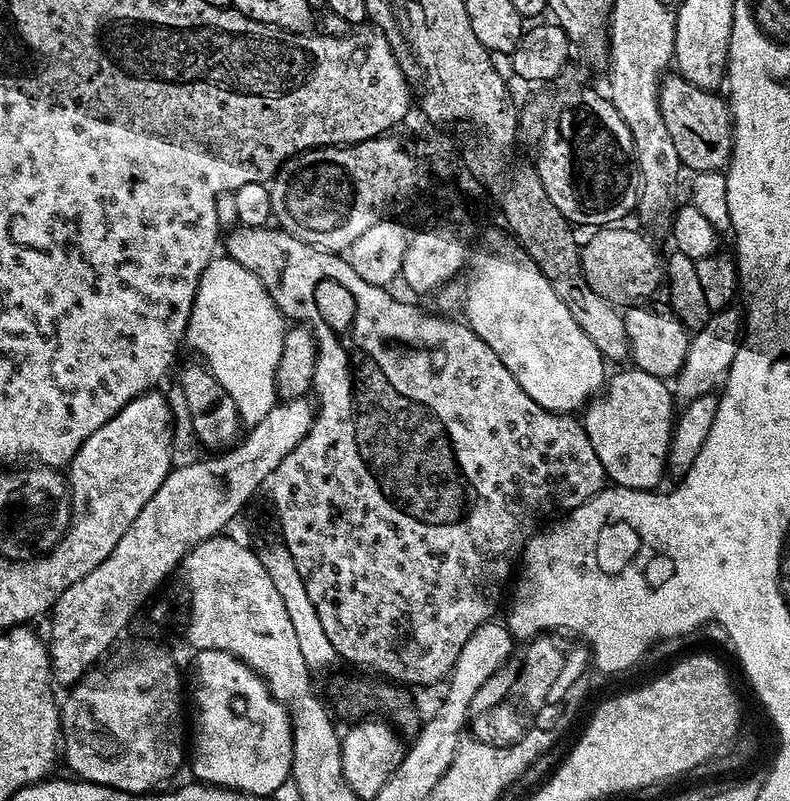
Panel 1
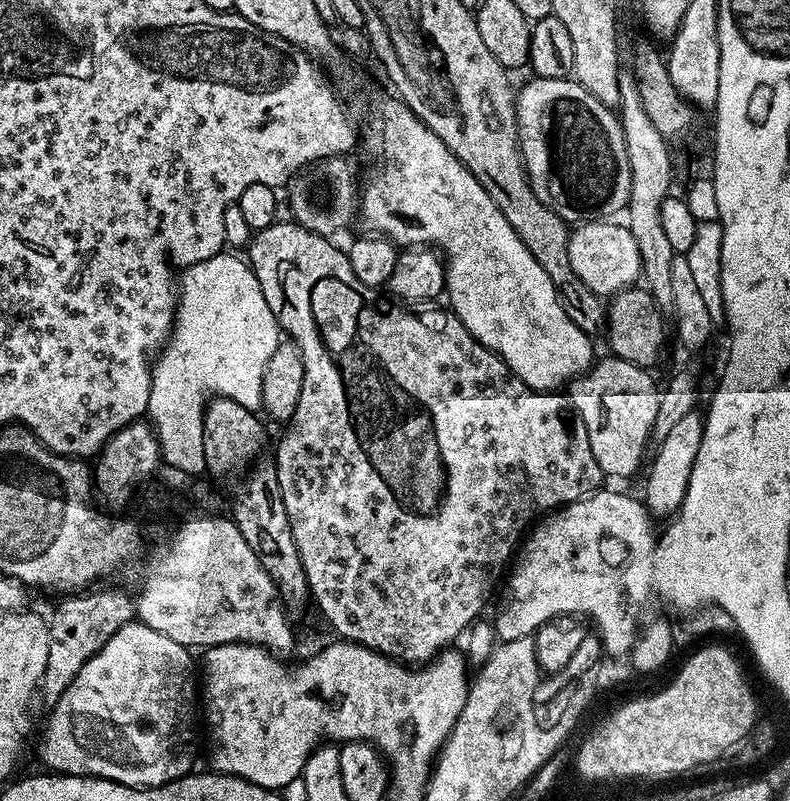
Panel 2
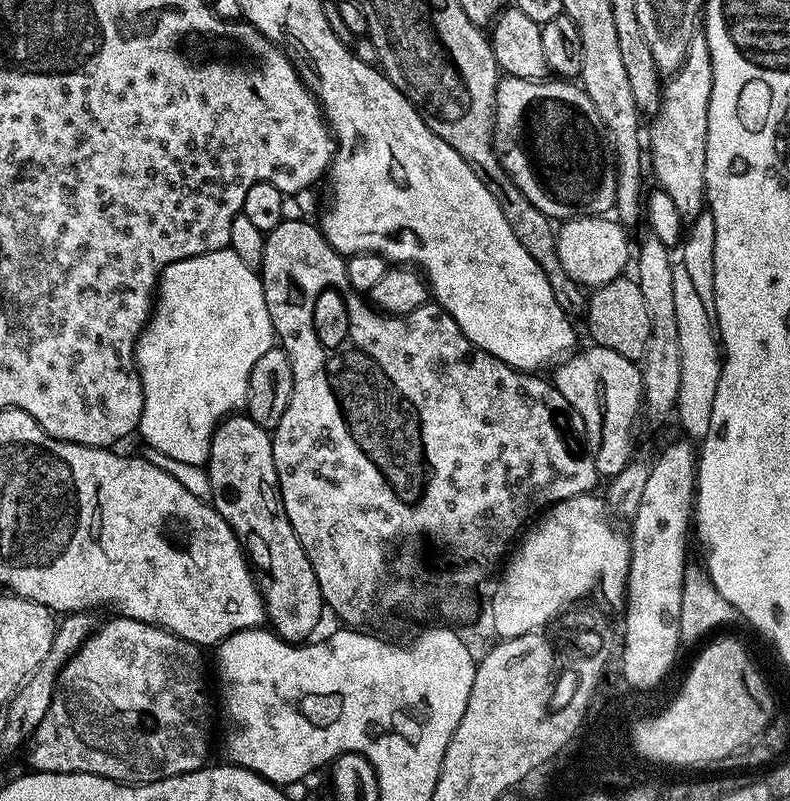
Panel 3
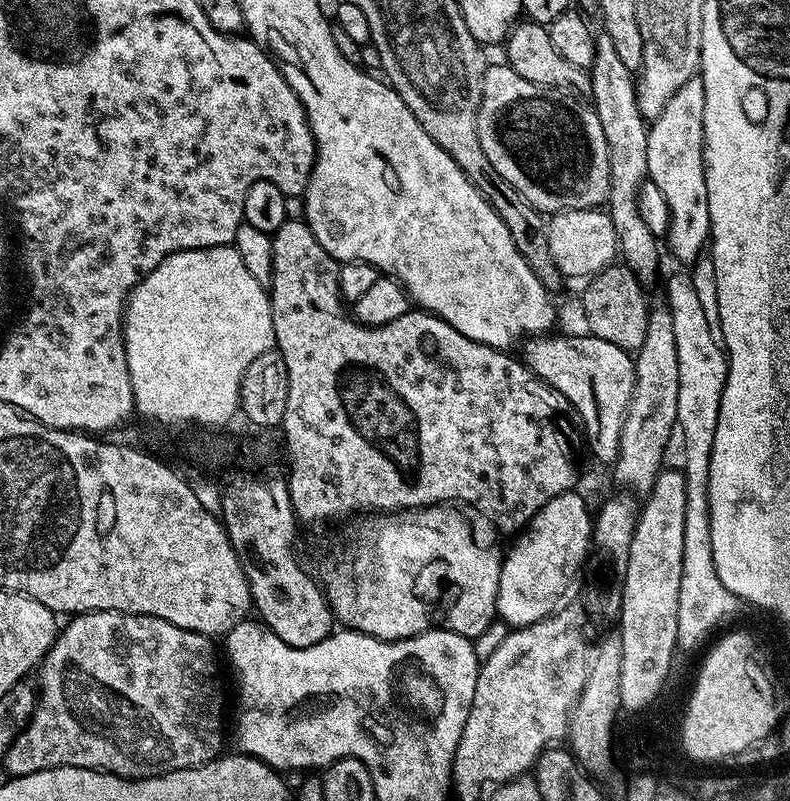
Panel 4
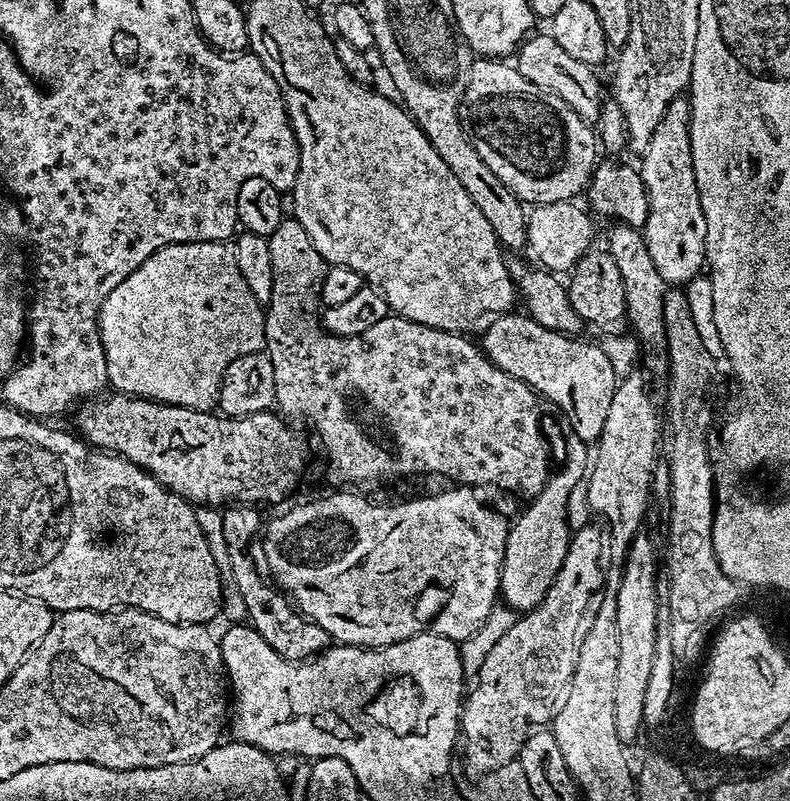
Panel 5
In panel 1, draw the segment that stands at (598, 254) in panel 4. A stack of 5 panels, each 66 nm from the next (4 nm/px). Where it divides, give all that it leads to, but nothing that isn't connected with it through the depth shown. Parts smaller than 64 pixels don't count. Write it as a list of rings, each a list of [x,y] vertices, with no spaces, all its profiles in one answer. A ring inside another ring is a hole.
[[[624,226],[597,229],[597,233],[583,243],[581,260],[590,288],[613,304],[624,306],[649,299],[659,284],[661,287],[666,268],[663,261],[658,260],[653,246],[638,231],[620,227]]]

